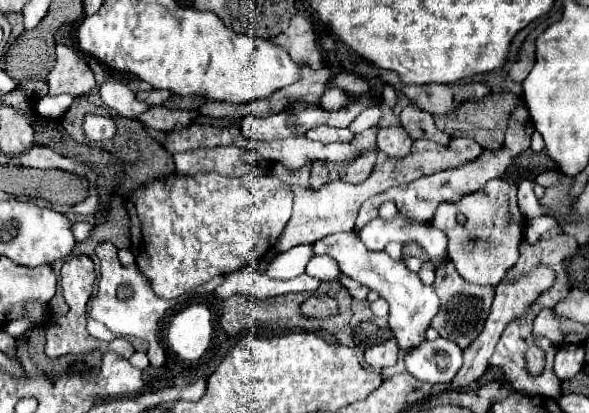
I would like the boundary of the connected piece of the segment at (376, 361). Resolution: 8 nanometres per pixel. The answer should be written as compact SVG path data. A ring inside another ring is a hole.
M391 338L391 340L387 340L379 346L373 346L373 348L365 350L365 362L367 362L367 366L371 366L375 370L383 370L387 366L397 364L397 354L399 354L397 340Z

